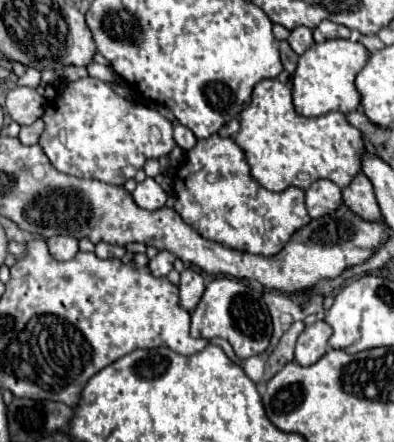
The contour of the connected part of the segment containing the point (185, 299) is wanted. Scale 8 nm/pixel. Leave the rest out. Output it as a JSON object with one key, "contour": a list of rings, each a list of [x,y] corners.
{"contour":[[[186,268],[182,274],[180,274],[180,304],[186,312],[192,312],[196,306],[198,306],[198,300],[202,298],[202,292],[204,292],[204,280],[200,276],[200,272],[192,270],[192,268]]]}

